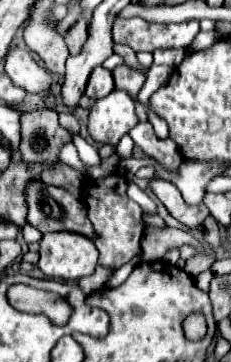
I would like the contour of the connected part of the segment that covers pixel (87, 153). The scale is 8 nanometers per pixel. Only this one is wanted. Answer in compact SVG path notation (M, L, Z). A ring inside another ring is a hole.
M73 136L73 144L79 152L79 158L87 164L87 166L95 166L97 162L101 162L99 154L95 152L95 146L91 146L87 140L83 140L81 136Z

